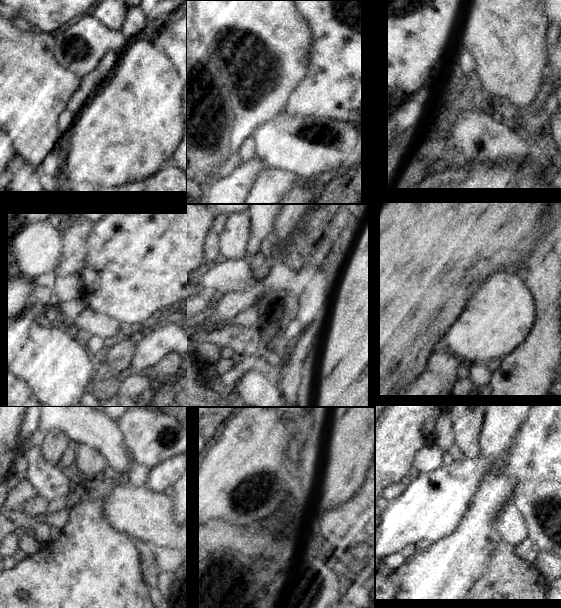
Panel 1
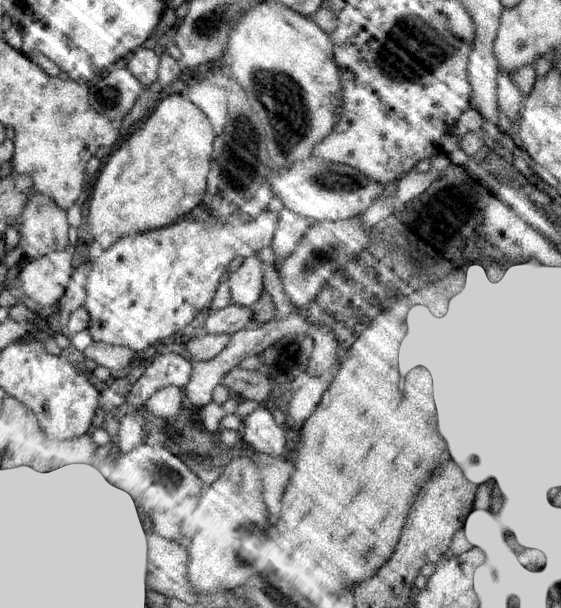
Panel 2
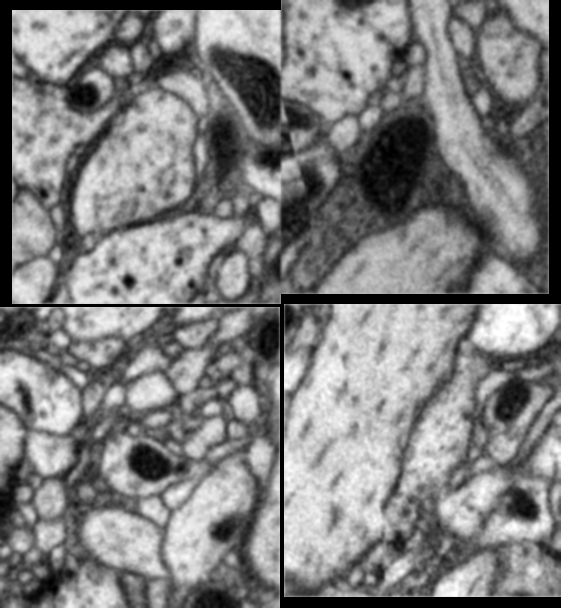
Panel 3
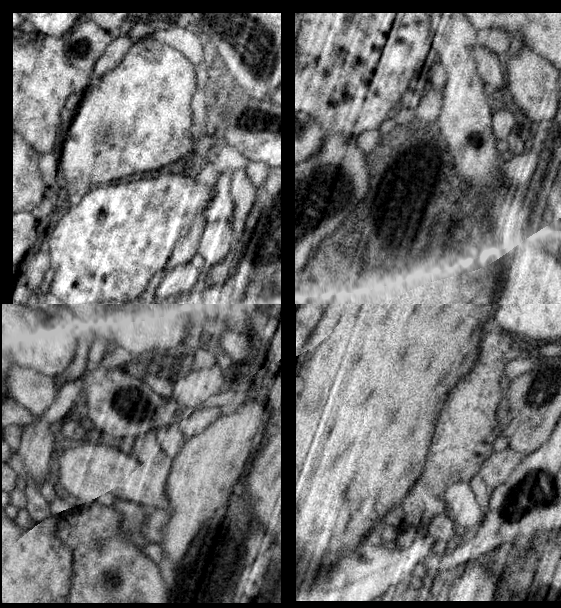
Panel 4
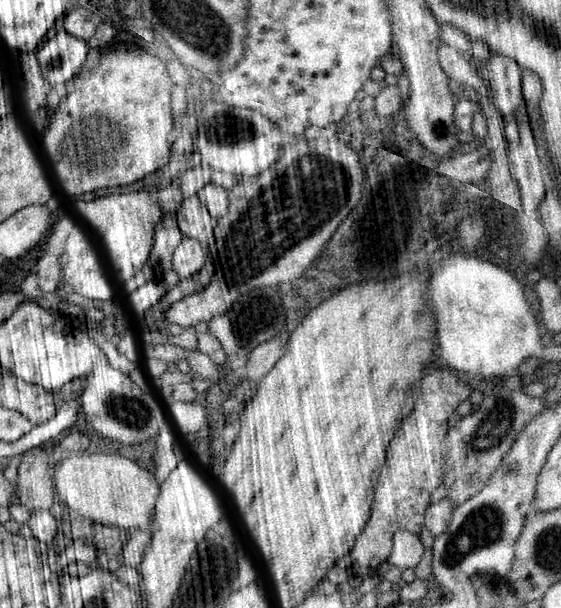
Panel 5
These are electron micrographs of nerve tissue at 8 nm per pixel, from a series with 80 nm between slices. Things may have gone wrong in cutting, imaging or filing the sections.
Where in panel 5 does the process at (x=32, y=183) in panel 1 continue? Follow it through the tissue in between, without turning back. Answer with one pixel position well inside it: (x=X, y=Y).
(x=16, y=166)

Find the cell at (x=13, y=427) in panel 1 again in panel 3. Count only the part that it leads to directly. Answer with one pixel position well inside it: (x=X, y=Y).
(x=0, y=448)

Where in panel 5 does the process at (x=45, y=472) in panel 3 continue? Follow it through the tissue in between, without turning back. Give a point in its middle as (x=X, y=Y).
(x=38, y=405)

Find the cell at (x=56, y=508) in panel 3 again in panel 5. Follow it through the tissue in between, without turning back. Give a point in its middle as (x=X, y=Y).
(x=35, y=490)

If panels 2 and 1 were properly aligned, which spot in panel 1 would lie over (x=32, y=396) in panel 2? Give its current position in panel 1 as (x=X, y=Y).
(x=17, y=368)

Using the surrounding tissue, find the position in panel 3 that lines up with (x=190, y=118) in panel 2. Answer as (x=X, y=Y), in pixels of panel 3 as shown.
(x=170, y=113)

